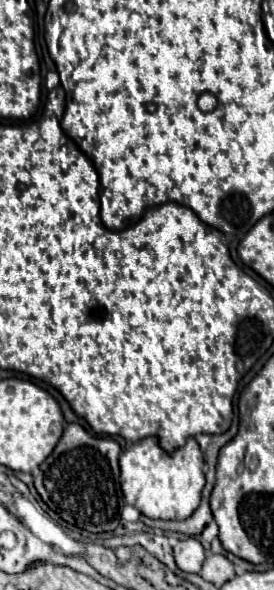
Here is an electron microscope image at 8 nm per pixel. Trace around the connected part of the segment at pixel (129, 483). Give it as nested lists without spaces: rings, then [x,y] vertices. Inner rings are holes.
[[[156,436],[142,438],[136,444],[130,444],[120,456],[120,486],[124,500],[138,508],[148,518],[162,520],[184,520],[200,504],[200,494],[204,488],[204,454],[194,438],[188,438],[184,446],[176,448],[172,454],[160,448]],[[174,470],[190,470],[176,474]]]

